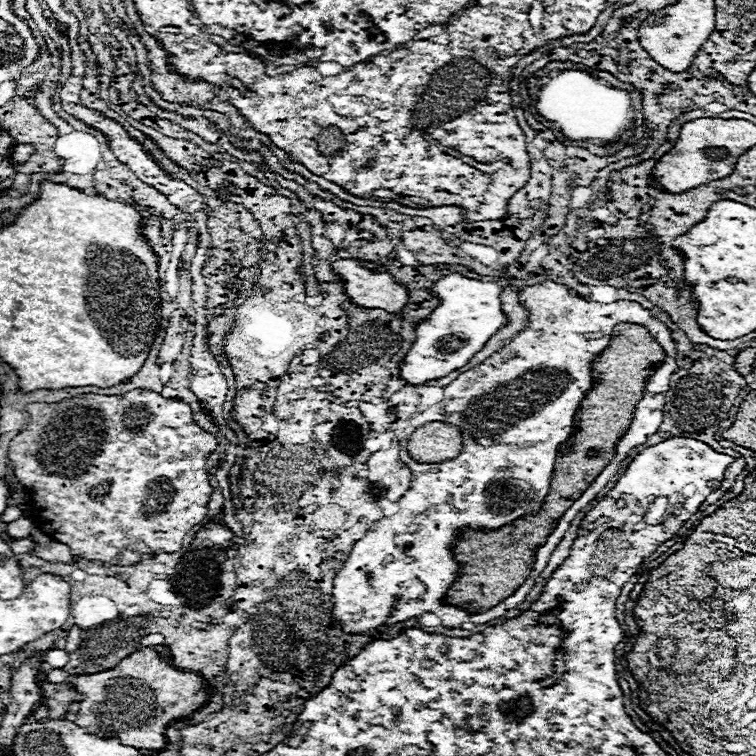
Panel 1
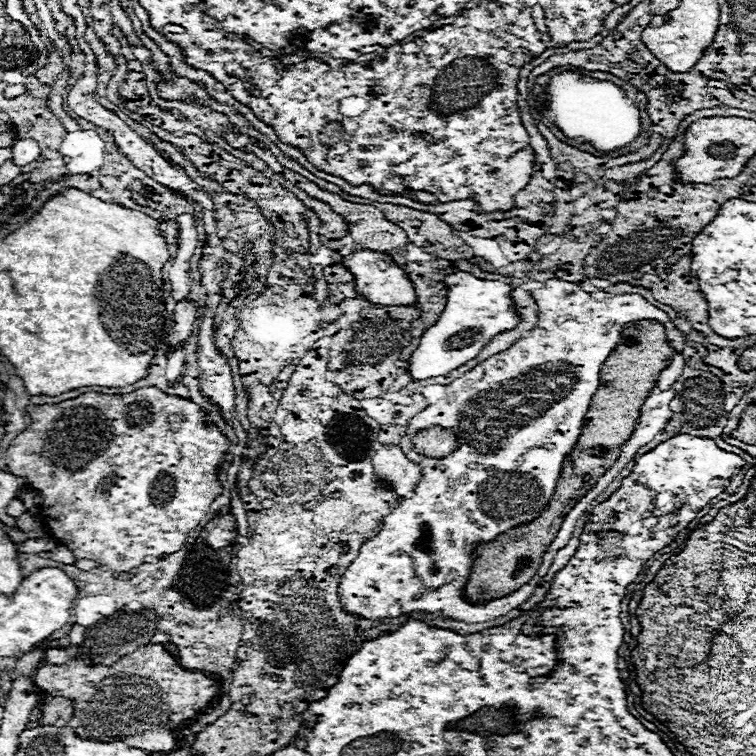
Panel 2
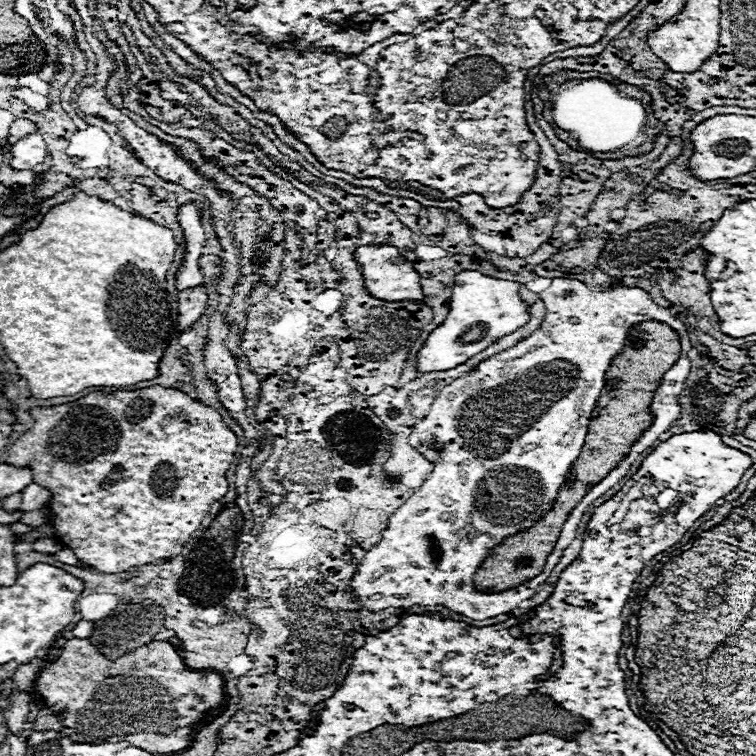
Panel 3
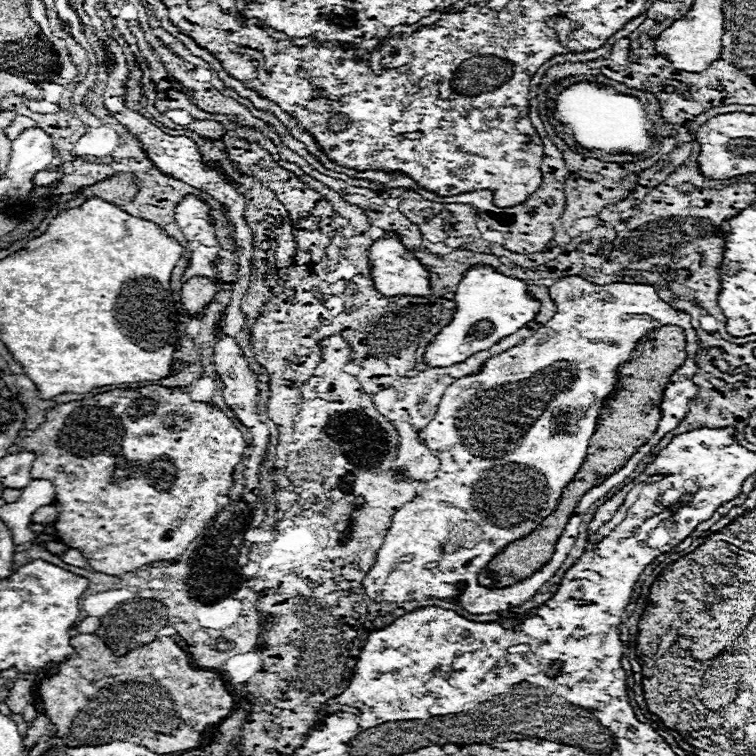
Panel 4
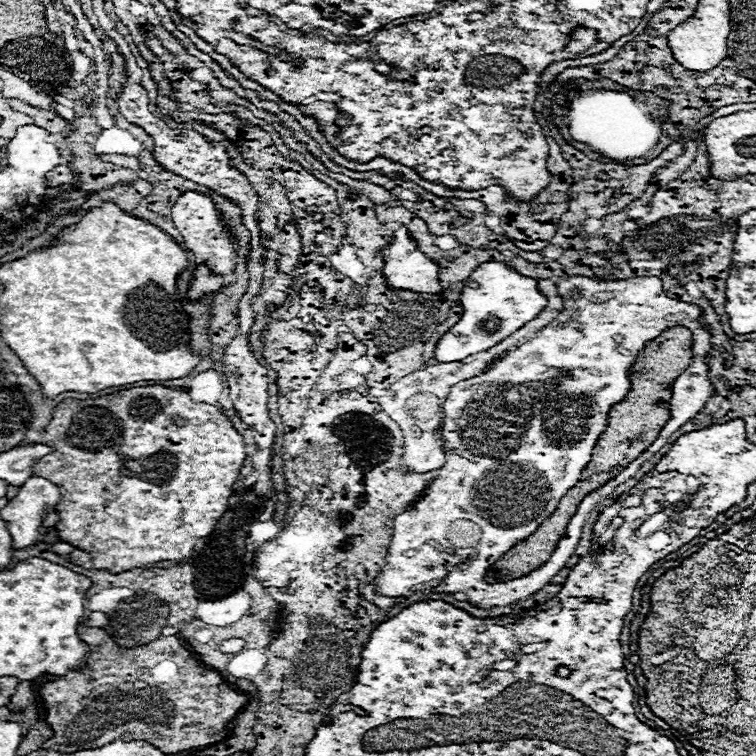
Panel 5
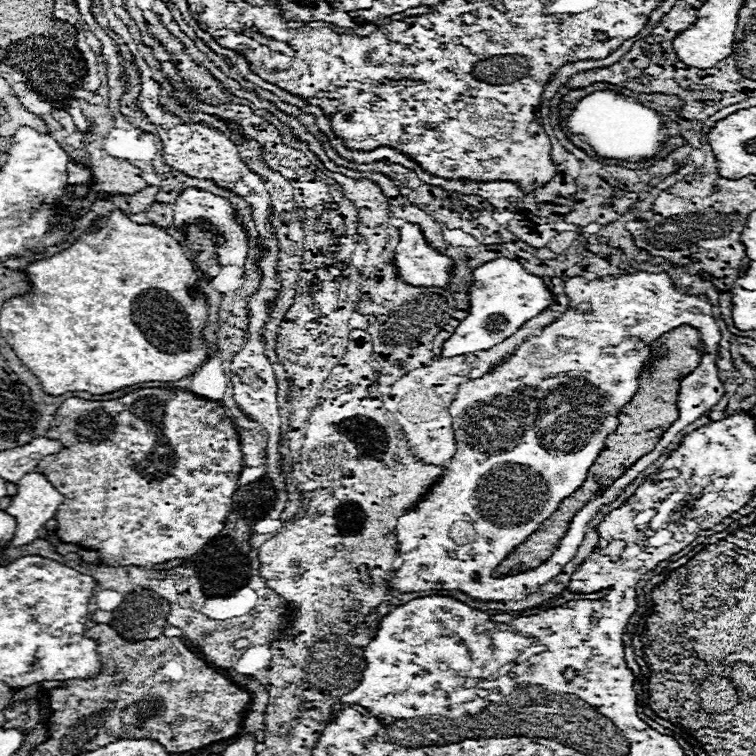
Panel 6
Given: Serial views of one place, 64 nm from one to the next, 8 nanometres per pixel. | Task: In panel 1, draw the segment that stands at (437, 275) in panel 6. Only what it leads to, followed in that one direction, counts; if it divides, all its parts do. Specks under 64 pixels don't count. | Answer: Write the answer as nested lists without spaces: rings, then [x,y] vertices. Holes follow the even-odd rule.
[[[340,258],[332,268],[344,278],[346,294],[356,306],[398,312],[406,306],[408,290],[386,272],[384,266],[372,270],[364,260]]]

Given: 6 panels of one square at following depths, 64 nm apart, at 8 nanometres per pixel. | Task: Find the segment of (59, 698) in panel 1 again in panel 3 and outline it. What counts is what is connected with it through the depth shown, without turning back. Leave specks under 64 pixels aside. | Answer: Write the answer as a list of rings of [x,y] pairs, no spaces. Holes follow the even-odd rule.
[[[44,706],[38,716],[36,716],[36,722],[34,722],[34,732],[42,732],[42,730],[60,730],[62,724],[60,720]]]

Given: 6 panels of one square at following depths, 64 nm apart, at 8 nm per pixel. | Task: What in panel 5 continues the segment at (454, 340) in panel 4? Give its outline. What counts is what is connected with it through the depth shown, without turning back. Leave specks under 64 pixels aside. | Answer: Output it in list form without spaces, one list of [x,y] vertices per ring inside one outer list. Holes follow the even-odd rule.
[[[492,260],[480,264],[462,288],[460,304],[464,308],[464,314],[460,322],[440,338],[434,352],[436,360],[454,362],[496,346],[498,342],[502,342],[502,338],[514,334],[514,330],[530,322],[530,318],[536,318],[546,308],[546,302],[546,296],[538,290],[538,280],[522,276],[506,262]]]

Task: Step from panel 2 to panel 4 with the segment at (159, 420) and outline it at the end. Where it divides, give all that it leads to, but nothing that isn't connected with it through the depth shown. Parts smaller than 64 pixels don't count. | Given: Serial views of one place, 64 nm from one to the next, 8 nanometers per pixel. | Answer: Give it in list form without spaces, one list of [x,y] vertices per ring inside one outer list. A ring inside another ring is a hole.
[[[152,384],[58,404],[34,436],[22,438],[18,452],[38,452],[32,478],[50,480],[56,486],[54,506],[60,516],[54,526],[60,542],[80,550],[96,572],[120,576],[158,560],[178,560],[188,544],[208,530],[234,484],[234,468],[242,462],[244,448],[242,432],[222,410],[192,402],[178,388]]]

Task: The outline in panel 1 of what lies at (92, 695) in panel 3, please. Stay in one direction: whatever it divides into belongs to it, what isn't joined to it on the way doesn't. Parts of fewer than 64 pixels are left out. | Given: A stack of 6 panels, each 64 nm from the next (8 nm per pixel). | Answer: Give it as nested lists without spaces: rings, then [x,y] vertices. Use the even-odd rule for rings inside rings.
[[[142,648],[126,656],[116,668],[96,672],[96,674],[68,674],[62,668],[50,668],[38,672],[38,682],[64,684],[84,698],[80,702],[74,722],[84,726],[88,734],[98,734],[100,738],[118,738],[126,746],[162,750],[168,746],[166,728],[200,710],[210,698],[210,686],[204,678],[194,672],[178,670],[166,658],[162,658],[156,648]]]

